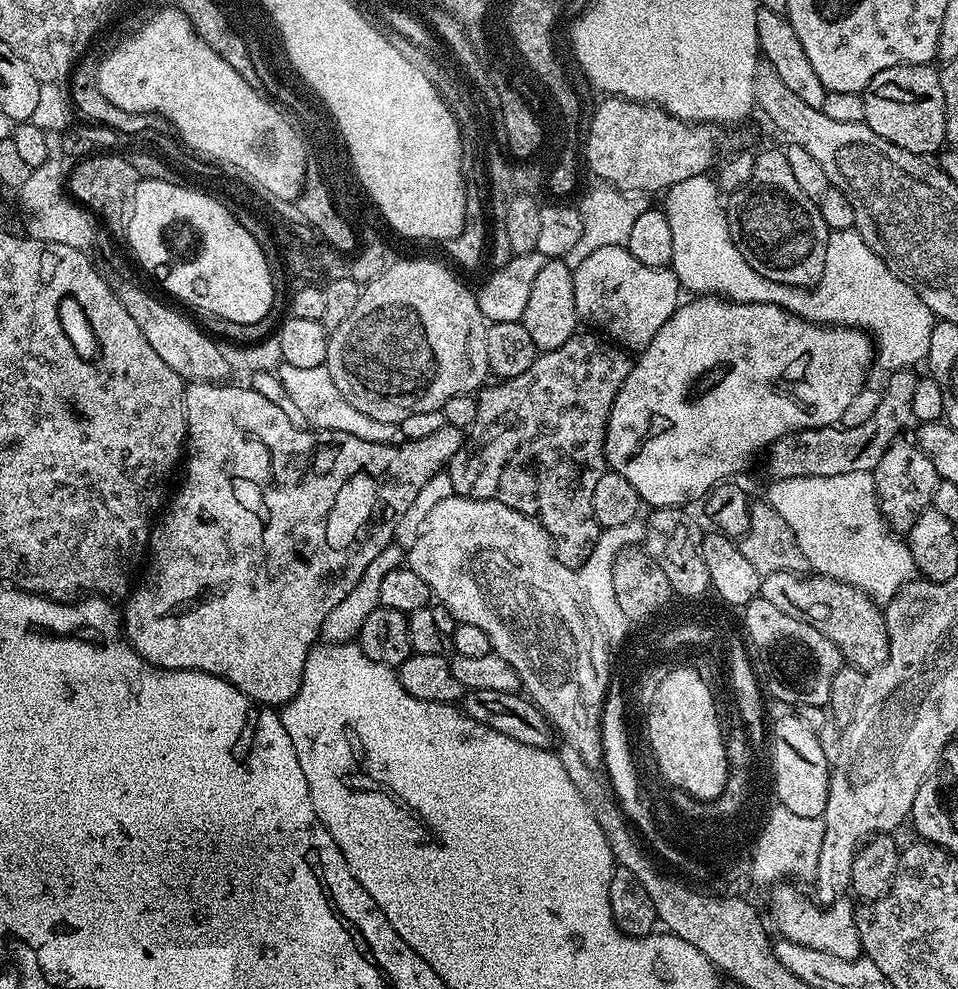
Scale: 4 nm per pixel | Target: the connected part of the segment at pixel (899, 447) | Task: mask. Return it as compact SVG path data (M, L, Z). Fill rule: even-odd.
M901 438L888 447L871 473L876 487L876 501L884 521L891 531L907 534L910 526L918 522L918 514L922 514L922 510L931 505L936 485L941 481L940 475L934 470L934 462L930 462L919 443L912 441L911 444L907 438Z

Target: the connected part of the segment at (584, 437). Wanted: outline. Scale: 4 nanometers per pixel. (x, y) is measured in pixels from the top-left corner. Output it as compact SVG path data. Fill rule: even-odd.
M588 330L577 331L575 336L562 342L562 346L558 346L554 350L540 352L533 365L519 376L501 379L499 382L494 382L496 384L489 383L487 386L481 387L476 396L478 414L474 418L463 446L458 450L458 454L454 454L454 458L448 463L446 469L446 475L450 478L452 491L455 495L474 498L475 500L502 502L502 506L510 506L514 510L526 514L531 520L537 520L552 540L552 549L558 562L562 562L562 566L577 570L584 565L586 558L590 558L590 550L594 550L602 531L600 523L594 518L594 486L606 470L604 439L606 438L606 426L610 418L610 410L614 406L614 398L618 398L618 390L622 390L622 382L626 382L634 363L633 357L625 349L593 334L591 331L588 331L589 333L584 331Z

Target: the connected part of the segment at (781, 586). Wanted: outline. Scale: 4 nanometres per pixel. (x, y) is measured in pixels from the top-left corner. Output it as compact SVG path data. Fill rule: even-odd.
M778 570L760 577L760 594L766 602L787 610L805 620L814 630L826 634L840 651L844 664L852 664L859 672L873 672L888 657L888 631L881 605L862 590L841 580L819 574L801 574Z

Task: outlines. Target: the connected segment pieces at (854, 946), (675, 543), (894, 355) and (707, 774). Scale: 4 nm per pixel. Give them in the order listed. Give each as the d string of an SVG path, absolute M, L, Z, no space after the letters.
M780 886L773 892L776 893L772 896L772 920L783 939L810 946L814 950L826 950L826 954L834 954L838 958L861 959L862 949L854 908L847 904L847 899L838 899L824 907L815 899L807 900L802 893L795 892L792 886Z
M683 507L678 508L654 508L651 509L646 516L646 523L644 526L644 534L642 537L642 547L645 552L650 554L650 558L654 558L654 562L658 562L659 569L662 574L670 582L673 593L677 597L685 596L683 598L688 602L696 602L701 599L700 596L705 591L706 593L710 588L710 574L706 570L706 562L702 558L702 546L704 545L705 533L700 532L700 528L687 516Z
M695 175L693 178L686 178L683 182L675 183L674 186L668 188L665 191L664 201L662 201L662 207L664 213L667 215L667 221L670 225L670 231L673 237L673 257L671 258L670 267L675 276L678 277L681 287L685 291L692 291L692 294L701 295L717 295L723 296L725 299L738 301L740 304L766 304L781 306L788 313L793 313L795 316L802 317L804 320L808 320L815 324L827 324L829 326L843 326L846 328L859 328L861 332L868 333L874 341L874 356L885 368L885 373L891 374L898 372L902 368L912 368L916 366L916 363L923 361L927 357L930 350L930 334L934 330L934 326L937 322L937 317L932 315L930 306L926 306L926 302L922 302L922 298L918 298L916 289L911 288L906 282L902 282L902 278L898 278L888 267L886 262L878 254L874 254L874 250L870 250L870 246L866 246L866 242L860 236L860 233L855 228L847 228L846 230L838 230L837 232L829 231L828 233L828 245L826 246L826 266L824 267L824 273L820 275L820 279L812 285L811 288L802 288L796 284L775 282L772 278L763 277L762 274L755 270L754 266L750 266L746 258L743 257L742 252L738 250L734 245L733 236L730 234L728 217L726 215L726 208L723 202L720 189L717 185L717 181L709 175Z
M682 667L668 669L655 681L652 705L648 708L648 744L657 770L673 789L680 789L694 799L712 801L722 794L728 782L726 732L722 726L720 729L711 686L694 669Z

